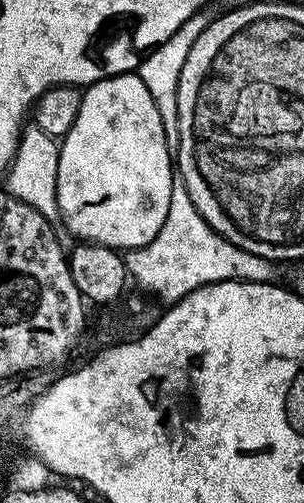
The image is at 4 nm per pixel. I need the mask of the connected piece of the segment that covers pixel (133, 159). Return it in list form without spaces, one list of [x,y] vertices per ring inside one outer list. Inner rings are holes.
[[[138,72],[119,73],[86,86],[77,123],[62,138],[57,167],[59,216],[68,231],[79,237],[75,239],[126,251],[148,245],[158,235],[165,215],[169,215],[173,153],[167,150],[167,144],[169,138],[165,127],[161,127],[161,111],[157,111],[157,103]]]

